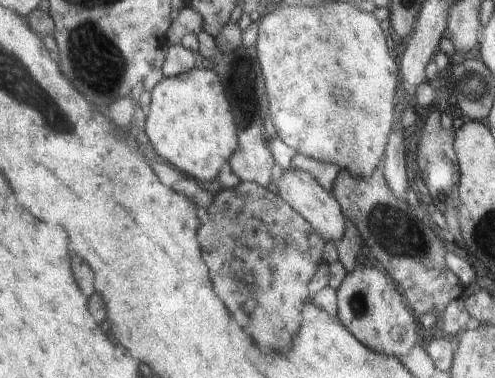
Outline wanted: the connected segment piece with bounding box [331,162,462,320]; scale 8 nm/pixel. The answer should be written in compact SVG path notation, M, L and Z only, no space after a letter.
M384 162L378 166L378 172L364 178L340 170L331 193L340 203L346 220L360 231L364 246L373 258L384 266L384 271L390 277L399 282L410 303L410 310L419 315L434 314L440 320L448 303L462 296L460 280L446 268L446 252L434 232L414 216L406 202L392 194L383 170Z

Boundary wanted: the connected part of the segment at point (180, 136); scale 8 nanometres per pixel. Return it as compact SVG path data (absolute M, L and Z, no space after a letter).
M201 65L198 68L172 78L164 80L154 90L154 106L148 120L148 134L160 152L162 158L172 162L174 166L182 168L186 174L196 176L202 182L216 180L226 164L231 164L234 152L238 152L240 144L240 128L238 127L237 116L234 118L234 106L230 98L226 96L226 86L223 85L221 76L214 69L205 69Z

